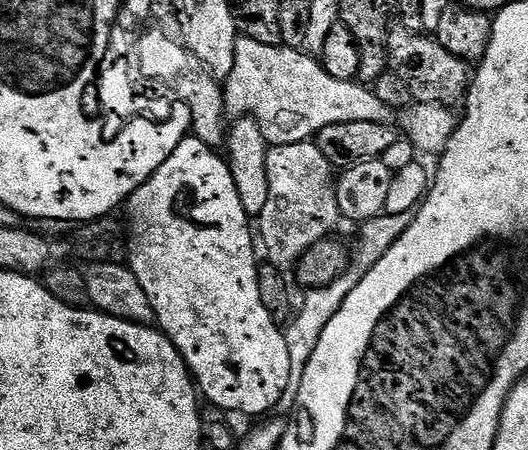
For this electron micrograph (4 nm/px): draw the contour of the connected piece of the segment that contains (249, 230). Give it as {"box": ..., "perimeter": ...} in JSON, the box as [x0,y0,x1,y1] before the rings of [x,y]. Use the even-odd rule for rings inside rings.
{"box":[125,135,291,419],"perimeter":[[[193,135],[184,136],[179,146],[171,152],[169,159],[157,167],[157,171],[125,202],[127,209],[127,225],[131,228],[131,245],[129,241],[129,253],[131,249],[130,269],[137,277],[137,283],[149,295],[149,303],[153,303],[155,321],[158,328],[177,347],[177,351],[187,360],[187,368],[191,370],[191,376],[197,382],[197,388],[204,398],[207,397],[212,406],[224,411],[245,411],[253,419],[259,419],[262,413],[267,413],[278,406],[279,400],[285,395],[291,384],[291,363],[289,361],[289,347],[287,346],[286,332],[281,328],[280,322],[271,318],[271,312],[261,303],[261,291],[259,290],[259,265],[255,261],[255,249],[257,253],[257,241],[253,236],[253,225],[247,216],[245,207],[241,205],[241,195],[237,195],[237,183],[233,183],[233,175],[226,160],[218,152],[213,151],[201,139]]]}

